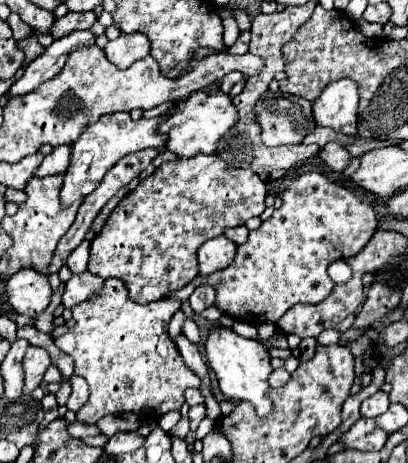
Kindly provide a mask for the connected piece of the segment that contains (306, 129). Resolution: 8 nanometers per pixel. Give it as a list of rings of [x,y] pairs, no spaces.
[[[268,90],[266,94],[262,94],[254,106],[254,116],[262,128],[262,142],[268,148],[286,146],[286,144],[300,144],[316,128],[314,118],[312,118],[312,104],[300,96],[284,94],[284,92],[270,92]]]

